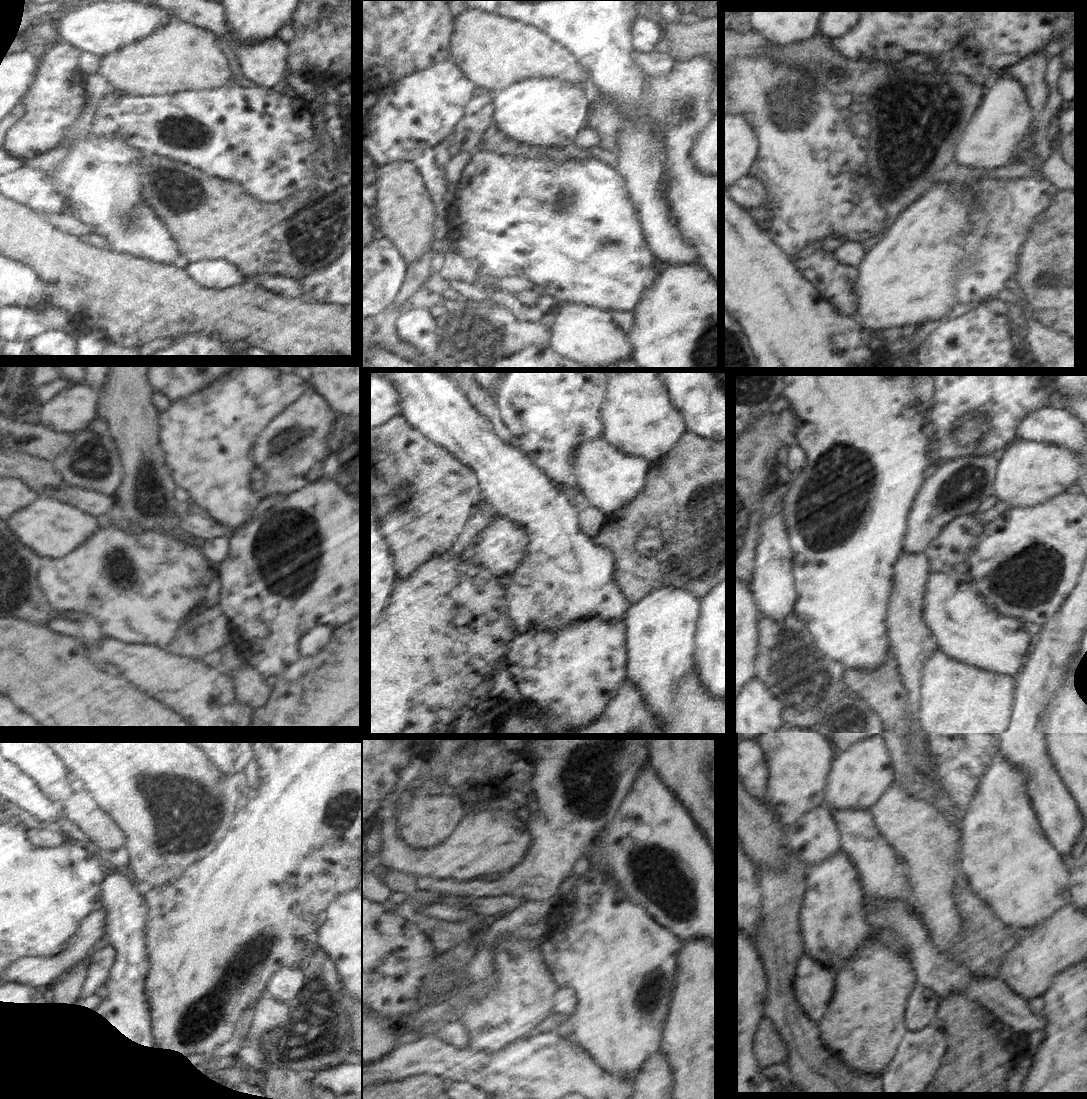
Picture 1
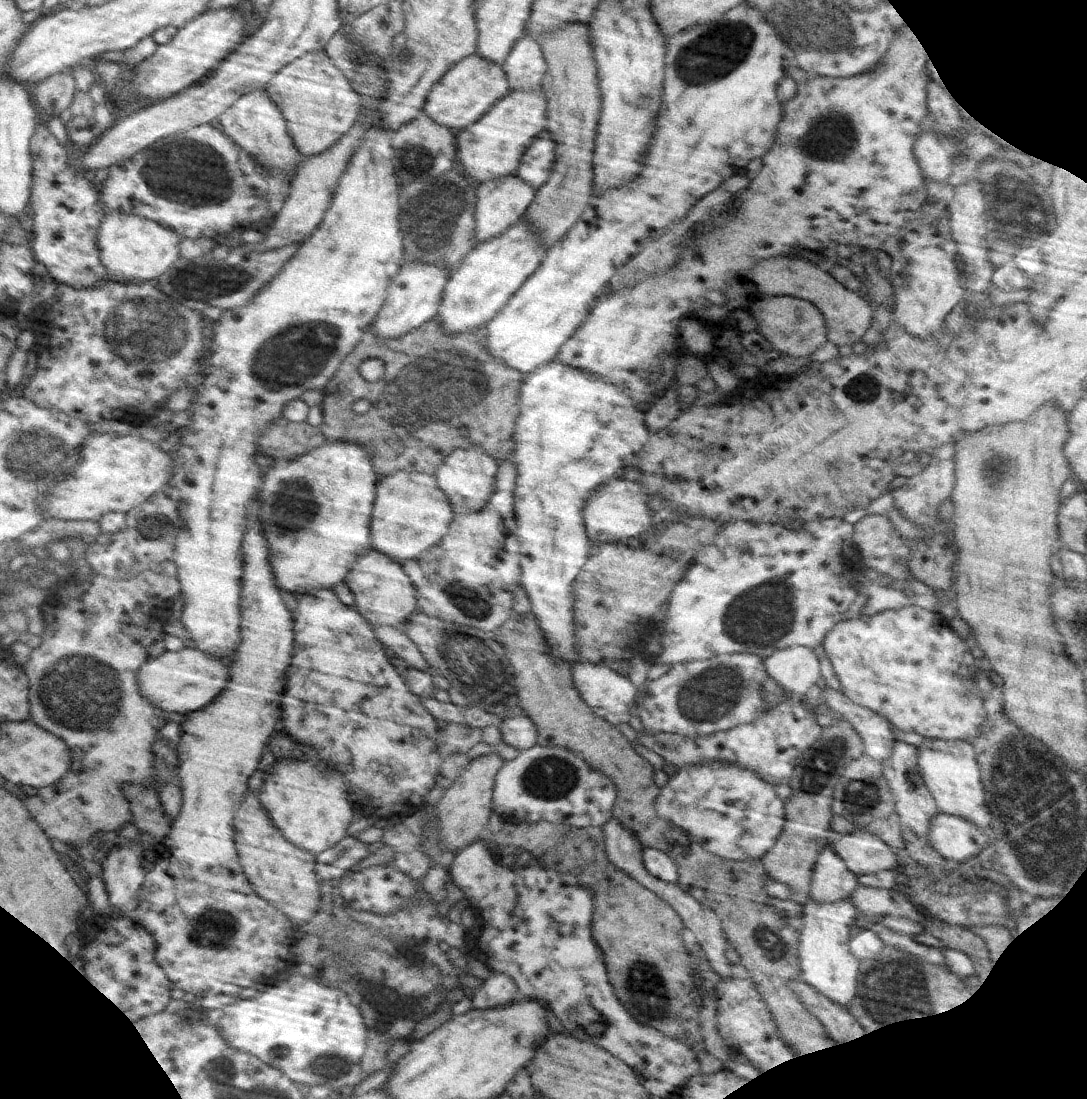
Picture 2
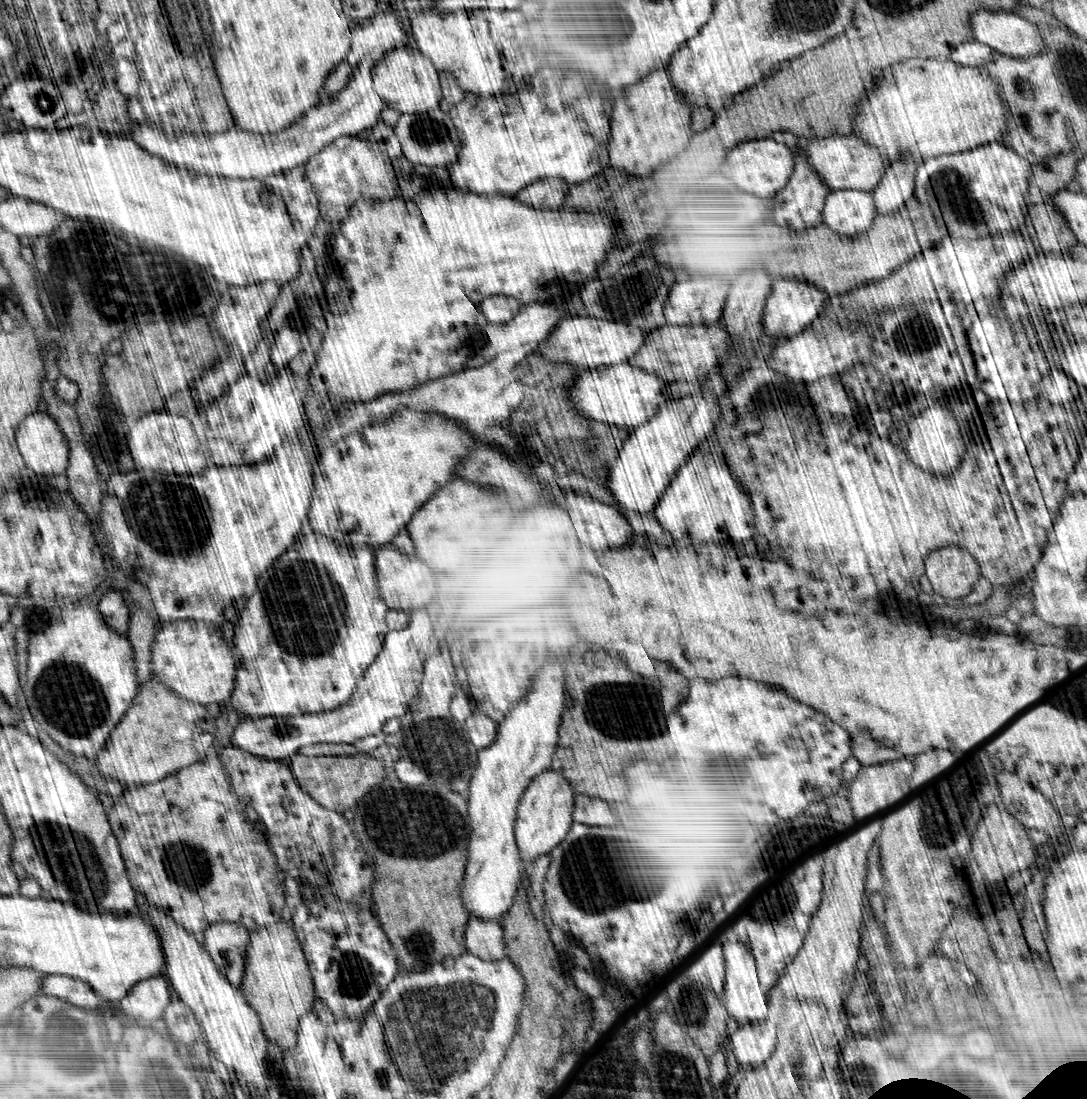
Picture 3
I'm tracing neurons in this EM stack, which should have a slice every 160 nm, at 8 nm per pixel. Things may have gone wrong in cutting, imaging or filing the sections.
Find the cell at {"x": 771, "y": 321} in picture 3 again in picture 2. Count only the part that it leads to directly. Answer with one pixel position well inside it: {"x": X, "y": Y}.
{"x": 537, "y": 163}

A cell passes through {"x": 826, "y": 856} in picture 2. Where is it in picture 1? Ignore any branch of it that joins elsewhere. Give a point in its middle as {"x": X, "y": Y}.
{"x": 59, "y": 348}

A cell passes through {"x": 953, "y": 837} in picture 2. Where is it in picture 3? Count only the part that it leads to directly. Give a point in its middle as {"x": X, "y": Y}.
{"x": 754, "y": 1043}

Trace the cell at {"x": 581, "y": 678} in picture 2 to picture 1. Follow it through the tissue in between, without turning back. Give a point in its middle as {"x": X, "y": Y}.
{"x": 352, "y": 389}

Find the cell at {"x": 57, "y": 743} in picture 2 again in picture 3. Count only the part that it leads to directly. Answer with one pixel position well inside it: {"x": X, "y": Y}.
{"x": 44, "y": 449}

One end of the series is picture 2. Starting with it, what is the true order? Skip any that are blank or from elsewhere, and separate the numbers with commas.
2, 1, 3

